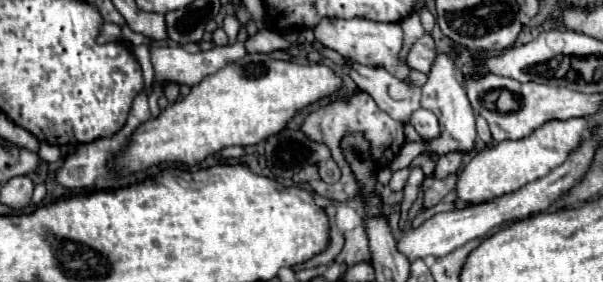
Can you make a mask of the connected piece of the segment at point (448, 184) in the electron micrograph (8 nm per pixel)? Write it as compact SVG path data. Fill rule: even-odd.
M433 176L425 178L423 182L423 194L425 194L425 208L431 208L439 200L443 200L451 190L455 190L457 176L447 176L443 180L437 180Z

